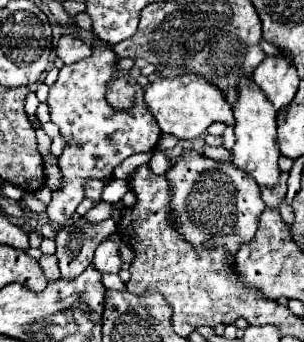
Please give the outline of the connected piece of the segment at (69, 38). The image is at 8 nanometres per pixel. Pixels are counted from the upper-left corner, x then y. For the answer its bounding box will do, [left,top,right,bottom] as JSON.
[55,35,91,63]

